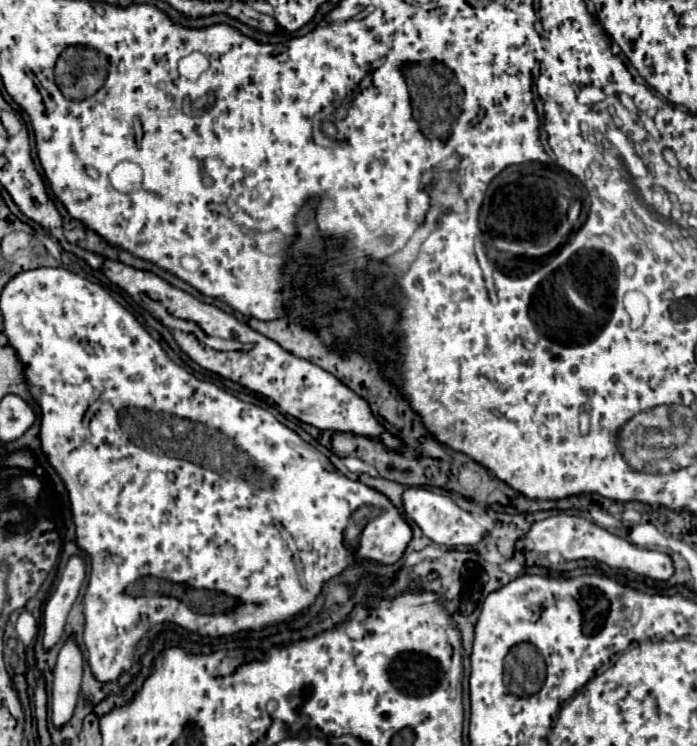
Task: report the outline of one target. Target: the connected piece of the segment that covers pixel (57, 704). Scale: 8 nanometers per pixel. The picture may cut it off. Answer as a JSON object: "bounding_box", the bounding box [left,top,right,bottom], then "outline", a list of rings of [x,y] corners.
{"bounding_box":[51,639,83,729],"outline":[[[69,639],[59,651],[59,659],[53,671],[53,699],[51,699],[51,723],[55,729],[67,725],[73,717],[83,675],[83,655],[73,639]]]}

